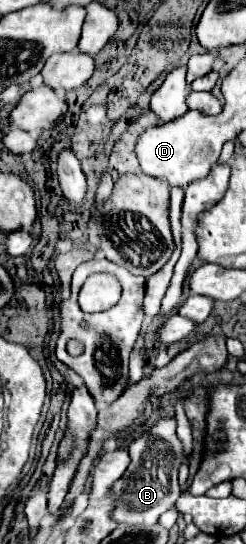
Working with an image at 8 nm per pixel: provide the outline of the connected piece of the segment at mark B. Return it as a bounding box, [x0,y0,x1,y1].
[111,419,183,527]

